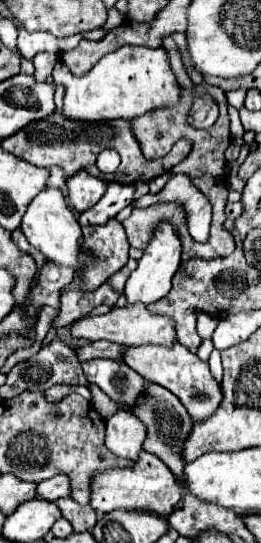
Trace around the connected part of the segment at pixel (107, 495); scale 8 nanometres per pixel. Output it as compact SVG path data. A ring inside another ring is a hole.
M143 451L139 455L139 463L135 463L129 469L119 469L119 471L107 471L103 475L93 475L91 481L91 507L95 511L115 511L115 509L147 509L153 511L157 515L171 515L175 505L181 501L181 489L179 483L175 483L177 479L173 477L173 473L169 471L169 467L157 459L155 455Z

